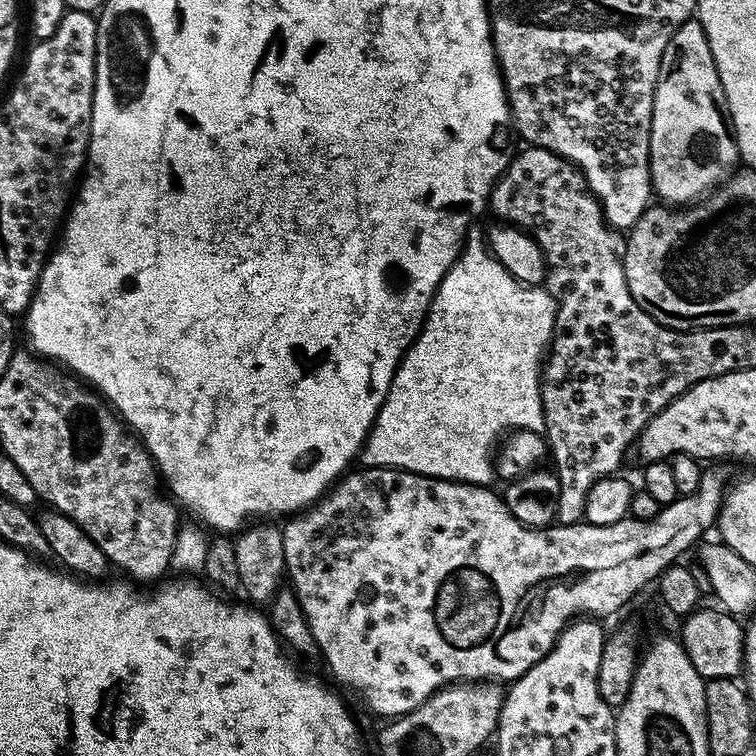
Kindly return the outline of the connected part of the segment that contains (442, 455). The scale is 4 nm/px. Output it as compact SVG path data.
M479 226L468 229L460 256L450 266L450 270L436 287L432 305L428 315L424 317L424 325L409 346L396 373L392 379L390 390L384 399L384 405L376 415L372 429L368 431L368 440L362 449L362 460L370 468L399 468L402 472L416 472L420 476L434 476L437 480L459 480L461 484L491 485L494 480L494 449L503 441L509 430L525 428L531 432L540 432L544 426L544 411L542 410L542 394L540 393L540 378L546 353L552 342L552 332L556 328L556 305L558 301L547 287L521 284L496 260L486 243L486 232Z

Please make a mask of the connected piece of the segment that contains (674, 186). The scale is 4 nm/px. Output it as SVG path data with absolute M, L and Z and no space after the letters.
M693 18L682 22L674 30L674 38L666 42L666 54L662 54L662 66L654 90L652 121L650 122L650 174L652 190L661 196L668 206L688 206L724 183L741 163L736 134L728 119L728 103L718 78L718 66L714 66L714 54L710 54L710 42L706 42L706 30Z

